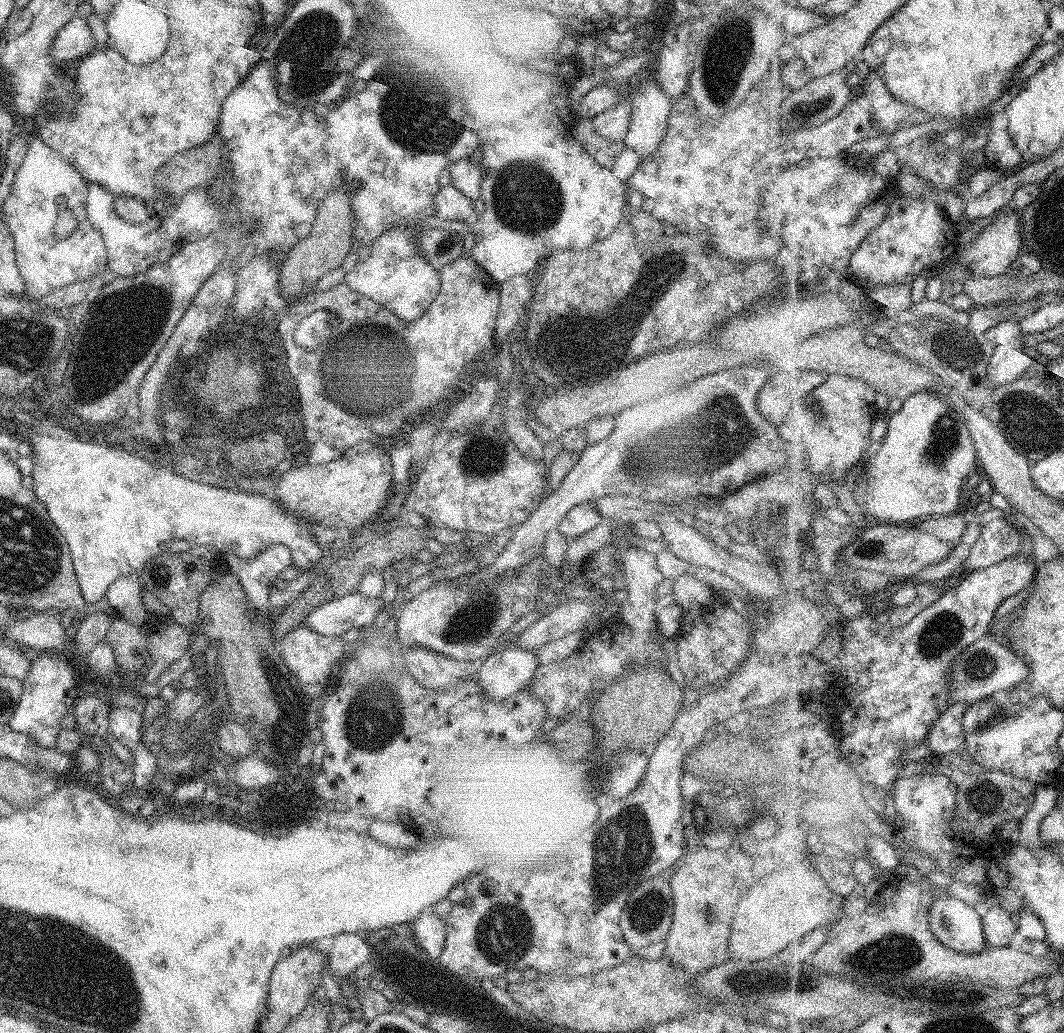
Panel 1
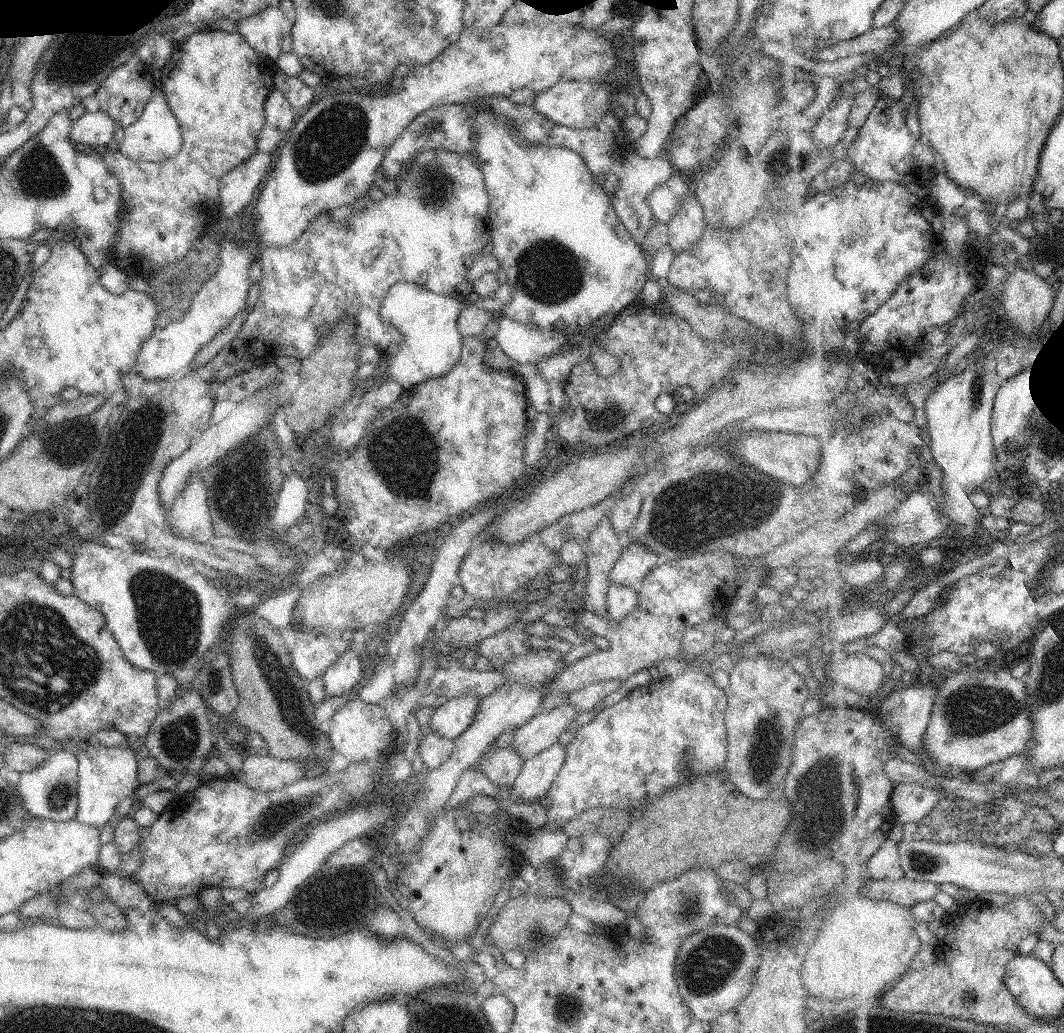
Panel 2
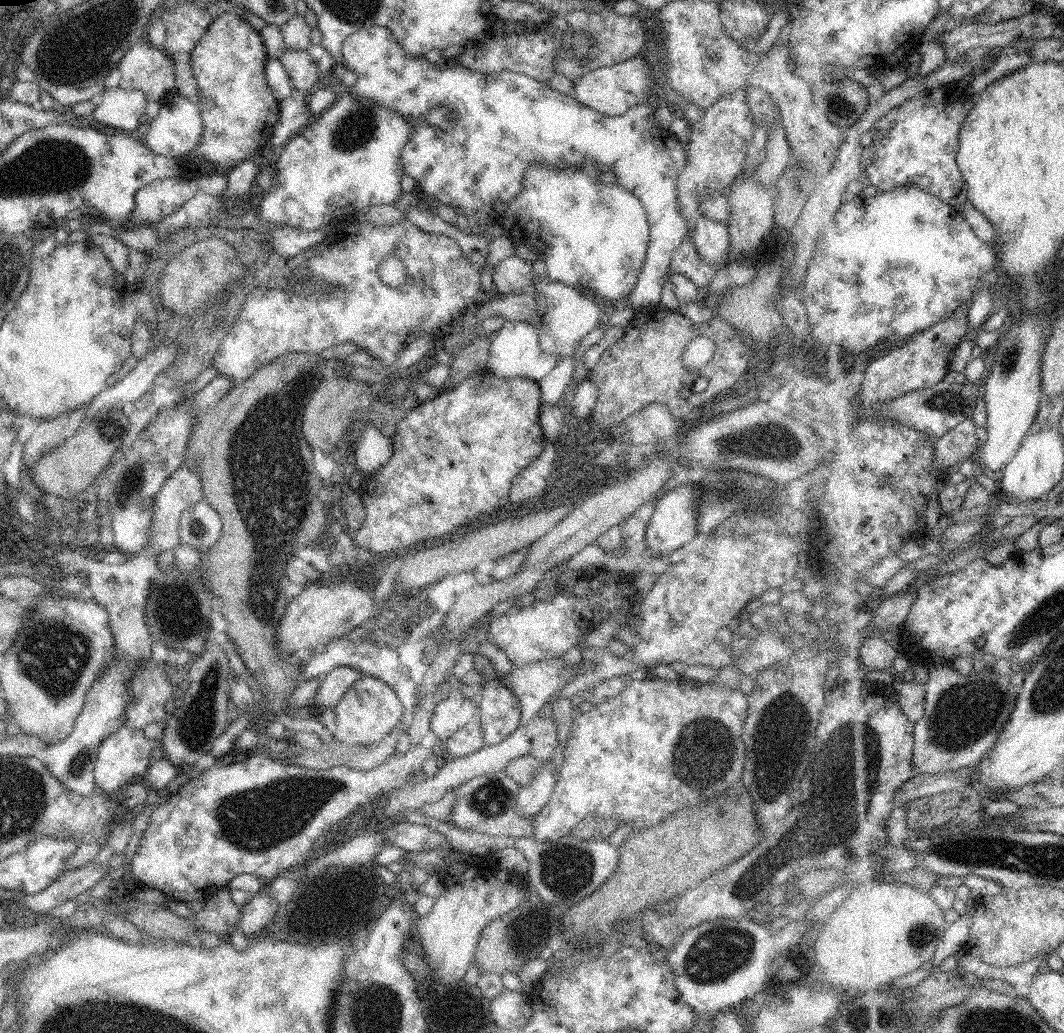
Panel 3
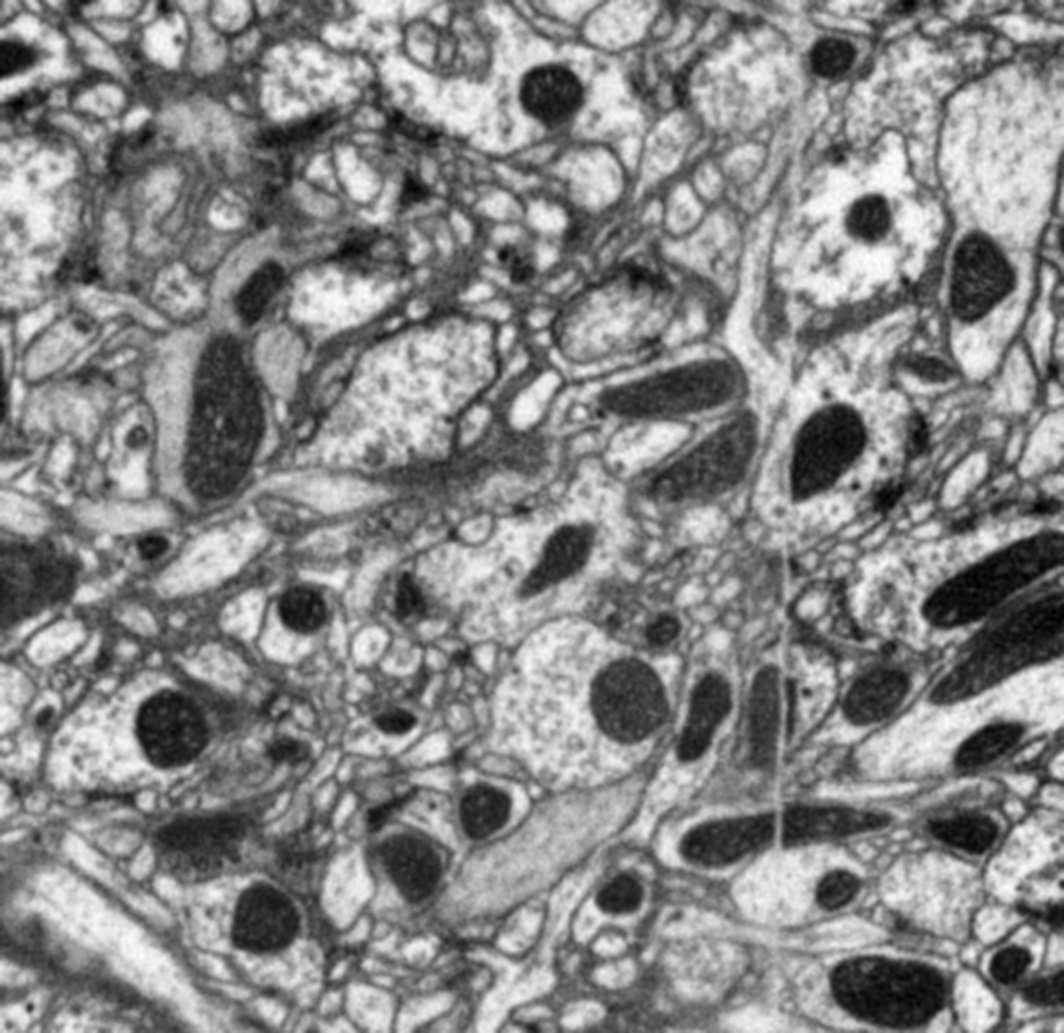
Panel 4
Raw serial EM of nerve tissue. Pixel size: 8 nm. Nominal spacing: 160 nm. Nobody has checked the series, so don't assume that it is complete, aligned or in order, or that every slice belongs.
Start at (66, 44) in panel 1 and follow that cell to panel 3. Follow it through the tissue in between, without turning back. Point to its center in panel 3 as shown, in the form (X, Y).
(122, 108)

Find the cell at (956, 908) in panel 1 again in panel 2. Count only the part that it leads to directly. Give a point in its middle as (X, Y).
(1035, 987)

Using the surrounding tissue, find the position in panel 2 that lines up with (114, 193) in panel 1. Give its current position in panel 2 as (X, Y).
(133, 291)

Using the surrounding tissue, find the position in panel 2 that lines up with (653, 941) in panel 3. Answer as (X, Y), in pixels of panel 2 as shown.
(641, 950)

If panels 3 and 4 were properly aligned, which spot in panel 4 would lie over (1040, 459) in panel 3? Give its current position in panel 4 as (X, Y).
(988, 432)

